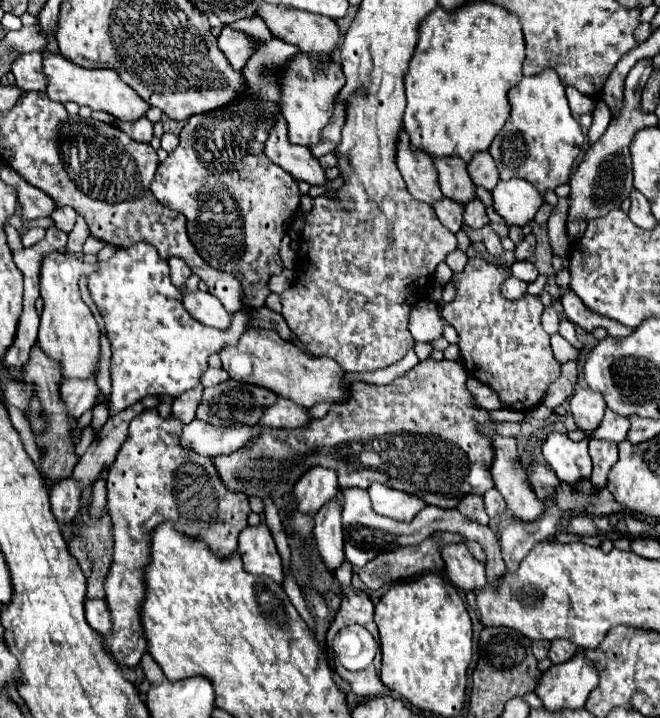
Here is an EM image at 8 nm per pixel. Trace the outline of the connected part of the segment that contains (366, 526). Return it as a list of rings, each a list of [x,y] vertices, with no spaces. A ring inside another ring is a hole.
[[[343,489],[343,535],[345,535],[345,559],[351,565],[363,567],[367,565],[373,557],[393,551],[397,547],[407,547],[407,545],[417,545],[423,539],[431,537],[433,533],[439,531],[449,531],[449,533],[461,533],[465,539],[475,539],[477,543],[483,545],[483,549],[487,551],[487,581],[497,581],[497,577],[501,577],[505,573],[505,563],[501,557],[501,549],[499,549],[499,541],[495,537],[495,533],[487,527],[481,525],[473,519],[467,519],[465,515],[461,515],[457,509],[437,509],[427,505],[425,509],[421,509],[413,521],[395,521],[389,517],[383,517],[379,513],[375,513],[371,509],[371,501],[365,489]]]

